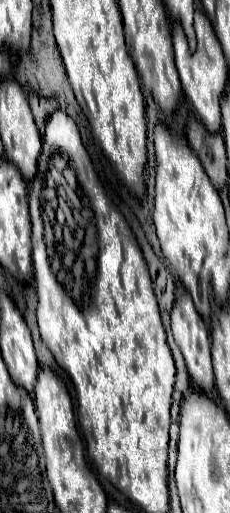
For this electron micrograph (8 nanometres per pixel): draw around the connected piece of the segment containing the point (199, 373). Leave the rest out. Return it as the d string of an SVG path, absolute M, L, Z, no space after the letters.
M186 289L180 291L172 307L172 333L178 347L182 349L194 385L210 395L210 391L214 389L214 375L210 363L210 333Z

